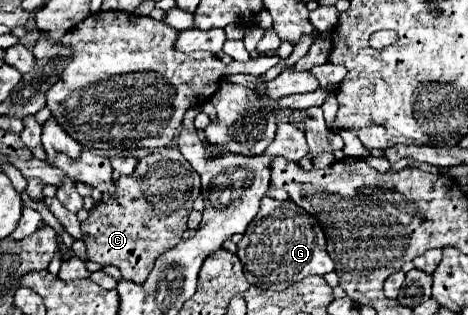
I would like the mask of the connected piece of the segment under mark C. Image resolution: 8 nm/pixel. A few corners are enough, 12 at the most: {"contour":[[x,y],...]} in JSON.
{"contour":[[179,149],[143,157],[83,221],[89,261],[143,283],[201,195]]}

